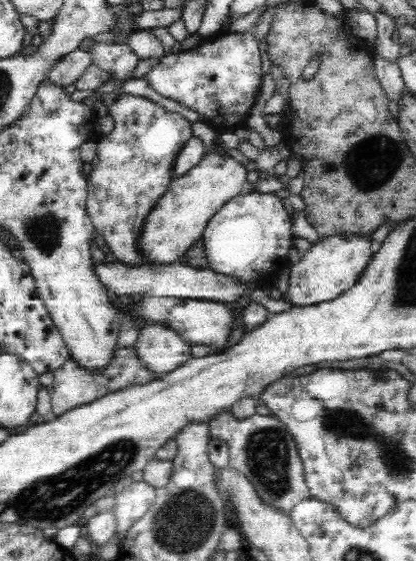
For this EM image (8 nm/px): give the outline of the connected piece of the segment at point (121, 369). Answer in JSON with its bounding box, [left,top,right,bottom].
[47,348,161,417]

